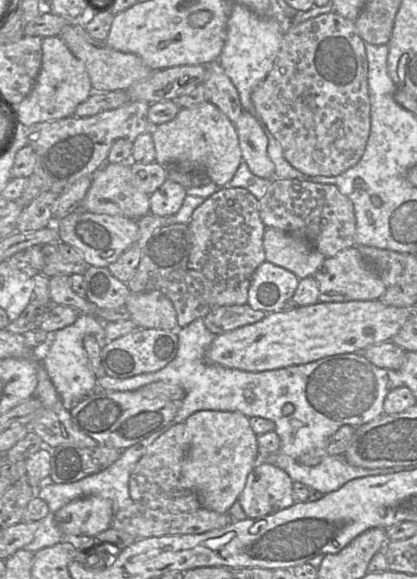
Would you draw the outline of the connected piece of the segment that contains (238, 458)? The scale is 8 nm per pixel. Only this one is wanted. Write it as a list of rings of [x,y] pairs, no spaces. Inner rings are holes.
[[[201,410],[185,421],[187,453],[182,462],[180,484],[199,498],[202,508],[228,513],[238,500],[248,474],[260,461],[257,436],[241,412]]]

